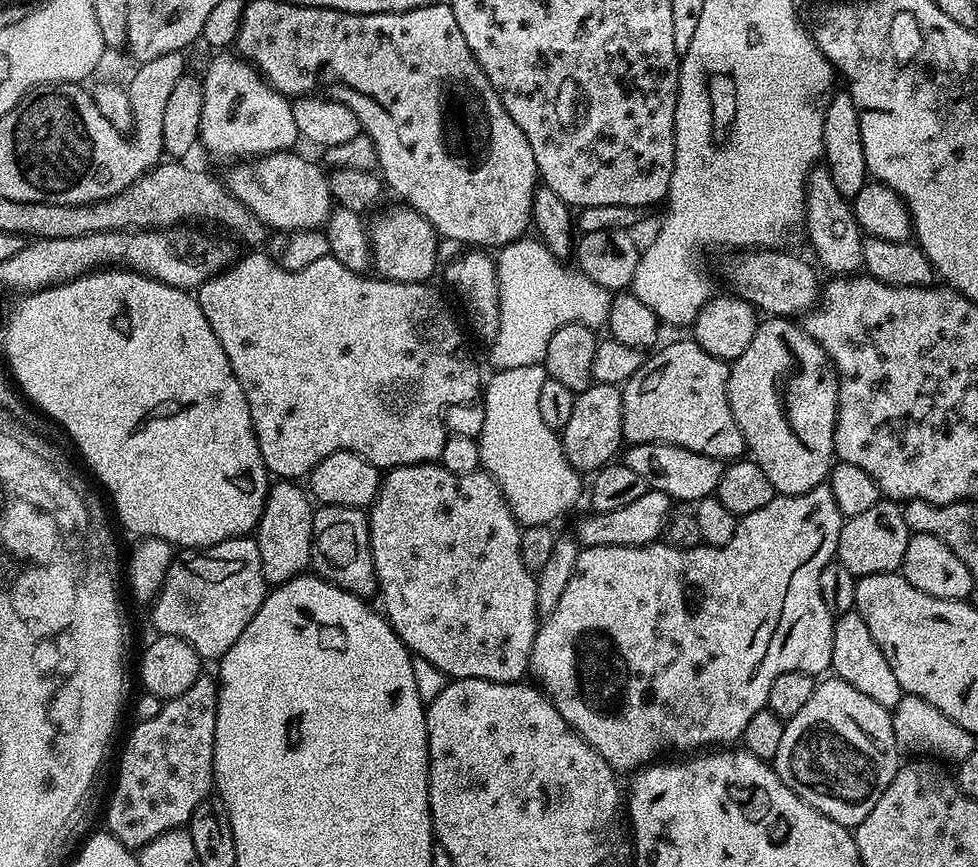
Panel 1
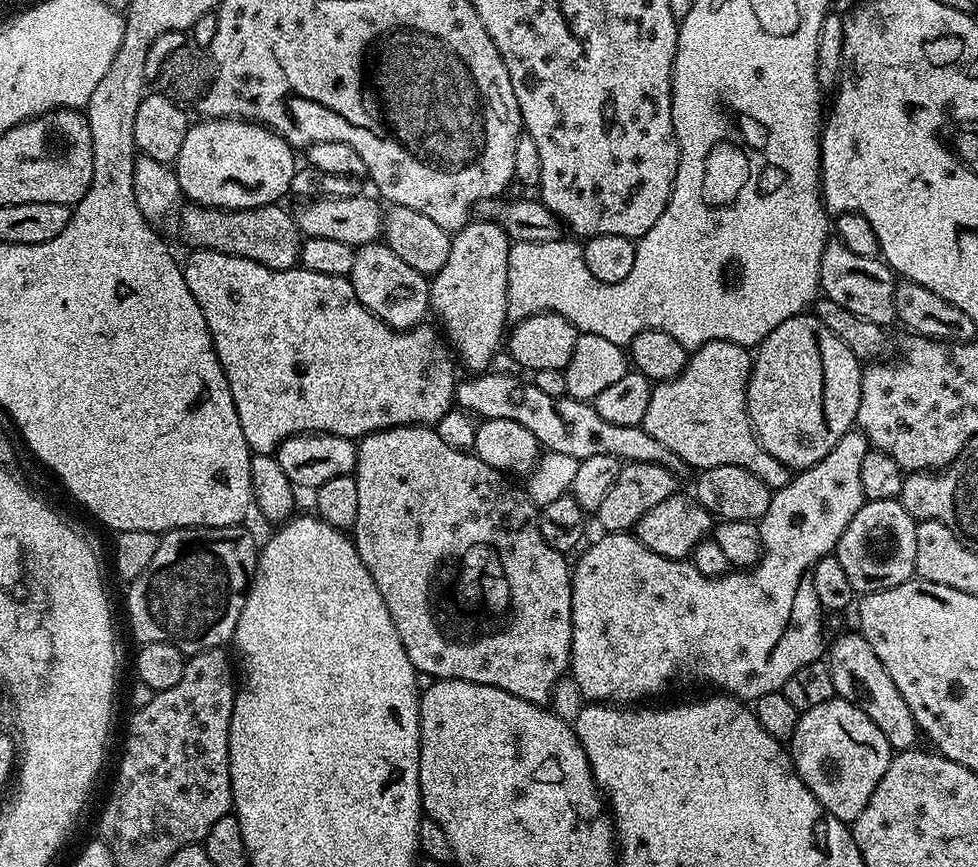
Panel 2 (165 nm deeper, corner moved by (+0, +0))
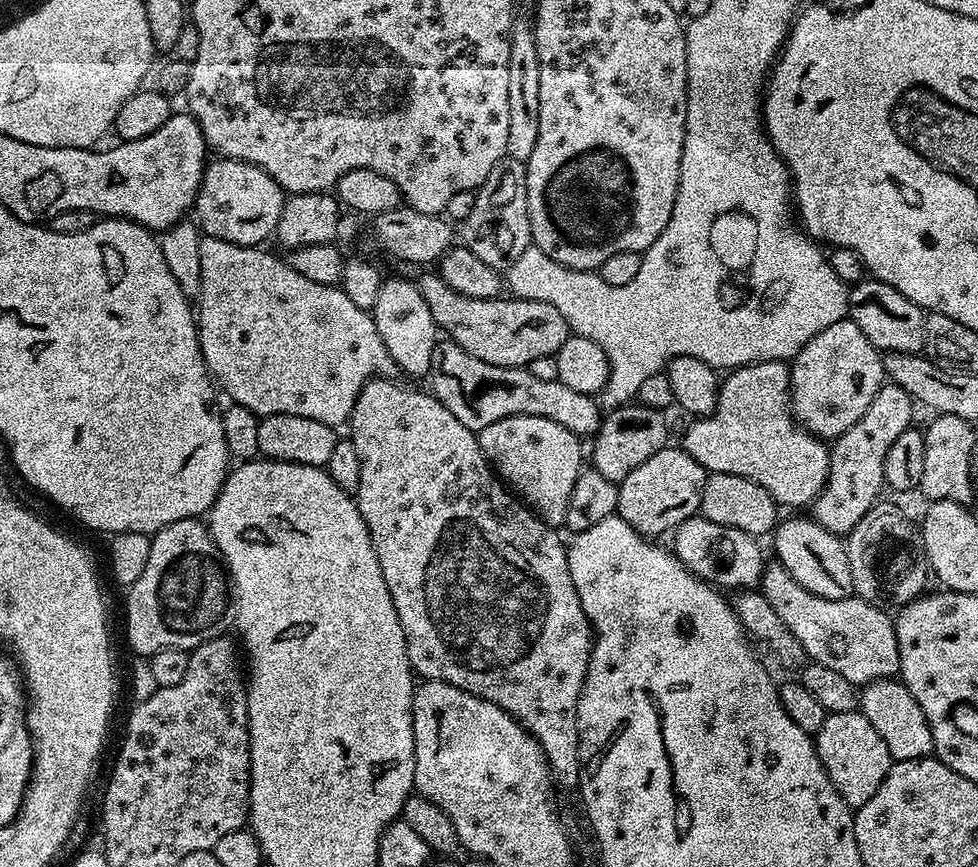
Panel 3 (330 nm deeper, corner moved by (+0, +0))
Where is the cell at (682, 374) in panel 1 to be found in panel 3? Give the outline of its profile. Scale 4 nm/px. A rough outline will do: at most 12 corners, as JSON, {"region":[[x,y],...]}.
{"region":[[733,368],[682,447],[792,510],[824,489],[829,445],[796,423],[792,370]]}

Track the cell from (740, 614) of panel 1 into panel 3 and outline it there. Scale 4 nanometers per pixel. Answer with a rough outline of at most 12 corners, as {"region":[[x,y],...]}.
{"region":[[891,382],[831,445],[811,519],[838,537],[885,491],[884,459],[913,423]]}

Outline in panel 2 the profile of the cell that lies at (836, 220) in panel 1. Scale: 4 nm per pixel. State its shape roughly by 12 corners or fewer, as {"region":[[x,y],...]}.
{"region":[[839,238],[822,250],[819,291],[881,326],[897,277]]}

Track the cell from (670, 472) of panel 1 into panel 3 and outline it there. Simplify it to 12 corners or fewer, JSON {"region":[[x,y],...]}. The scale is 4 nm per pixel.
{"region":[[439,345],[431,391],[477,434],[511,416],[595,437],[601,405]]}

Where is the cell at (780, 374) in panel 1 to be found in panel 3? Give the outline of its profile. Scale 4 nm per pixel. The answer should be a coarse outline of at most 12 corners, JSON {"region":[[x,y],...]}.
{"region":[[851,318],[790,367],[793,417],[825,442],[886,383],[884,356]]}

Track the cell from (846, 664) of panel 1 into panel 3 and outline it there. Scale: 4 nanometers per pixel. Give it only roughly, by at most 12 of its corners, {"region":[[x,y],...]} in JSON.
{"region":[[896,678],[872,680],[858,710],[893,761],[932,756],[914,694]]}

